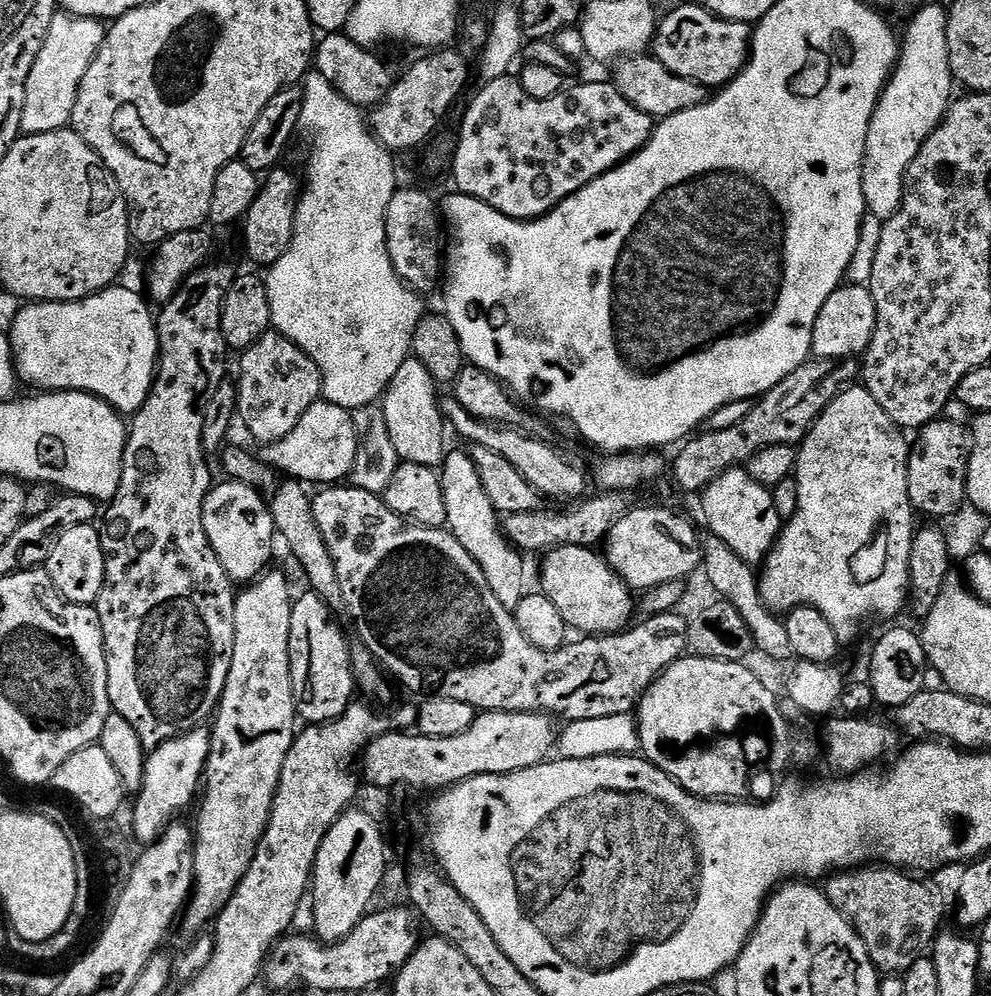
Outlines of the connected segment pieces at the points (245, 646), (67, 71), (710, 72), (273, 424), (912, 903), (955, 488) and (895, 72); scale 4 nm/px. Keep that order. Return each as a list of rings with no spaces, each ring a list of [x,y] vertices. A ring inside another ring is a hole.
[[[268,570],[263,573],[255,582],[249,583],[236,597],[236,609],[234,610],[234,654],[232,655],[232,665],[230,674],[226,678],[224,693],[219,705],[214,713],[214,725],[211,727],[212,749],[208,755],[208,765],[204,767],[204,779],[202,781],[202,800],[204,805],[200,808],[200,822],[194,826],[194,847],[196,850],[196,882],[190,901],[186,906],[186,915],[183,917],[185,926],[194,931],[200,932],[204,927],[209,927],[210,922],[215,921],[220,912],[227,907],[236,888],[239,887],[245,875],[247,875],[252,865],[252,860],[256,857],[256,852],[260,848],[260,841],[265,839],[269,831],[272,819],[272,807],[276,791],[282,778],[282,768],[286,766],[286,758],[290,754],[292,744],[298,735],[298,717],[296,715],[296,703],[294,702],[294,686],[292,685],[292,671],[290,670],[290,614],[294,603],[294,592],[288,589],[288,580],[280,572]]]
[[[71,14],[56,15],[26,82],[26,102],[22,106],[20,127],[23,135],[58,132],[71,125],[78,86],[82,86],[82,78],[86,78],[86,70],[90,70],[105,35],[105,25],[99,20]]]
[[[688,2],[685,8],[676,8],[668,17],[659,21],[654,41],[654,55],[657,60],[666,66],[678,78],[690,78],[690,82],[698,82],[709,90],[719,90],[728,84],[744,69],[750,59],[752,50],[753,29],[747,24],[737,20],[724,20],[721,16],[715,16],[705,8],[697,8],[695,3]]]
[[[269,332],[262,337],[255,346],[249,348],[241,355],[240,372],[238,377],[238,416],[243,420],[247,430],[259,441],[261,445],[273,444],[286,438],[299,418],[310,408],[316,399],[323,393],[321,372],[317,364],[310,359],[299,346],[290,342],[276,332]]]
[[[868,866],[863,870],[852,870],[847,874],[836,874],[827,881],[826,895],[828,901],[834,906],[834,910],[838,910],[838,914],[842,914],[842,918],[846,918],[846,922],[855,930],[862,938],[862,942],[866,946],[866,950],[870,954],[870,958],[874,962],[874,966],[884,974],[903,974],[910,970],[910,966],[914,966],[914,962],[925,959],[926,953],[936,943],[937,936],[942,931],[940,923],[944,920],[944,896],[932,884],[927,884],[927,879],[917,878],[915,875],[909,874],[907,871],[891,866]]]
[[[946,419],[931,420],[919,429],[920,436],[908,454],[908,489],[910,502],[917,513],[924,516],[949,518],[965,506],[968,491],[968,463],[972,453],[972,433],[969,426],[958,426]]]
[[[940,2],[928,4],[913,20],[908,28],[908,33],[903,33],[900,45],[900,55],[896,61],[896,67],[892,70],[880,101],[876,104],[874,114],[870,118],[870,130],[866,134],[866,154],[864,155],[864,197],[868,207],[867,215],[886,221],[900,209],[900,203],[904,197],[904,181],[908,178],[910,162],[922,150],[926,138],[934,134],[934,130],[944,121],[944,115],[954,99],[952,84],[954,77],[950,66],[950,54],[946,42],[946,30],[948,29],[948,8]]]

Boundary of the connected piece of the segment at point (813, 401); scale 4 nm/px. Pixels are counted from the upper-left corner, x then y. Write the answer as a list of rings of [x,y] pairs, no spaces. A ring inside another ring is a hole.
[[[809,359],[807,364],[798,366],[794,374],[782,378],[778,386],[759,397],[750,414],[746,414],[746,418],[742,418],[738,426],[730,426],[730,430],[717,432],[704,430],[693,435],[679,449],[681,452],[677,454],[676,461],[673,464],[671,461],[670,476],[676,479],[676,484],[682,491],[700,494],[714,482],[714,478],[726,474],[726,470],[731,468],[747,465],[748,460],[754,458],[758,450],[766,450],[766,446],[799,445],[816,424],[816,419],[834,402],[836,395],[855,385],[861,372],[861,365],[855,359]]]

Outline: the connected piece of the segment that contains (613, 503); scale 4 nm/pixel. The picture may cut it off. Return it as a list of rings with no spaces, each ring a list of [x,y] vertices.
[[[604,492],[599,495],[593,500],[585,499],[583,503],[576,506],[581,506],[581,508],[576,508],[573,512],[547,512],[547,510],[519,512],[507,517],[502,527],[511,544],[524,554],[529,554],[528,552],[547,554],[562,546],[582,546],[595,549],[607,541],[610,530],[614,530],[617,522],[630,510],[629,497],[625,493]]]

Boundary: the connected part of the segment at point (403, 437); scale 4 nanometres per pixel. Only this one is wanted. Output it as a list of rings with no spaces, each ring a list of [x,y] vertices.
[[[410,356],[398,368],[382,397],[388,430],[403,463],[435,468],[443,463],[446,454],[446,422],[440,412],[440,396],[436,388],[438,389],[437,381],[426,370],[426,366],[416,357]]]

